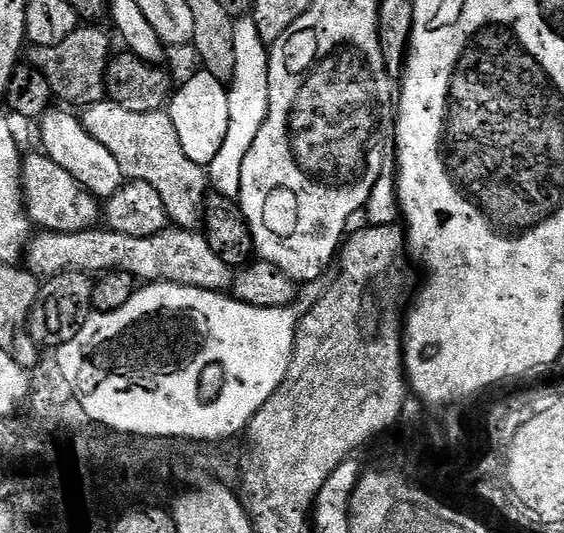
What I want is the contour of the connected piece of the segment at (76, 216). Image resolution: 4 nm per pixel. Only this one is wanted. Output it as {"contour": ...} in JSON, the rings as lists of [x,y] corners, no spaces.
{"contour":[[[36,151],[22,158],[23,163],[23,199],[27,216],[32,224],[40,230],[52,233],[83,233],[87,229],[98,226],[101,221],[101,205],[92,193],[65,167],[57,167],[53,159],[49,159],[46,153]]]}

